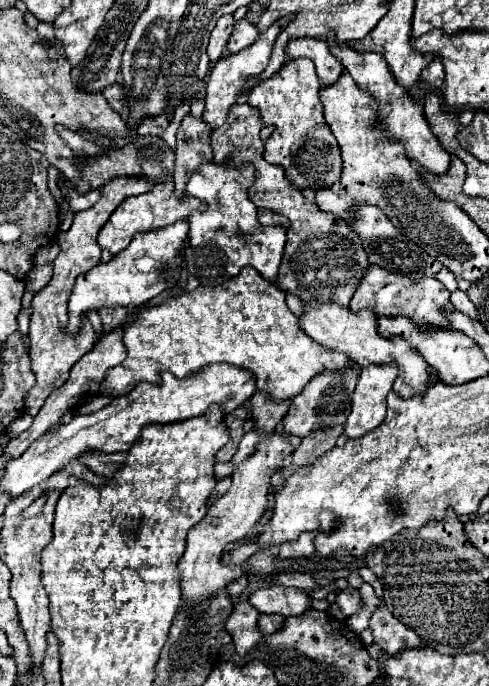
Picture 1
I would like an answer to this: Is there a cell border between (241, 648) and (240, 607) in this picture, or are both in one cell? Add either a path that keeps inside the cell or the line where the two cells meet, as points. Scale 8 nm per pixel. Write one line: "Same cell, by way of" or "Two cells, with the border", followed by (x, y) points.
Same cell, by way of (238, 628)

